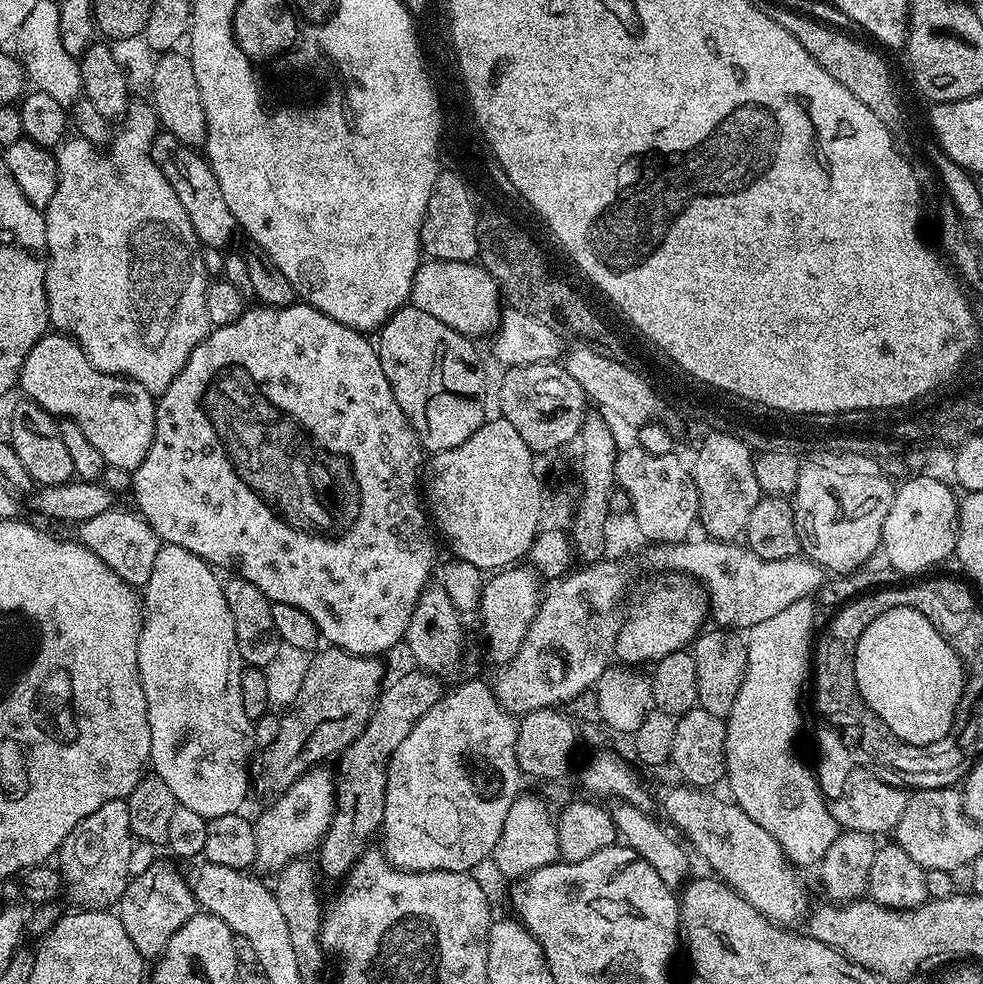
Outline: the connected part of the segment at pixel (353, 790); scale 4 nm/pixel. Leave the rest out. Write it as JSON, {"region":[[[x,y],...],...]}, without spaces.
{"region":[[[423,670],[411,671],[405,676],[398,677],[392,685],[389,683],[381,691],[380,699],[376,701],[376,708],[366,722],[362,734],[358,734],[358,738],[350,747],[339,753],[340,773],[337,771],[334,776],[336,781],[336,809],[333,811],[332,821],[318,849],[318,857],[320,856],[320,864],[318,860],[319,871],[323,875],[325,872],[330,879],[336,880],[335,882],[341,881],[347,876],[349,869],[356,864],[356,859],[369,847],[368,839],[381,831],[383,804],[386,802],[387,766],[391,760],[391,755],[394,754],[394,750],[397,750],[398,744],[405,741],[410,730],[414,729],[415,723],[446,692],[445,686],[440,685],[443,684],[441,677],[433,676],[432,673]]]}

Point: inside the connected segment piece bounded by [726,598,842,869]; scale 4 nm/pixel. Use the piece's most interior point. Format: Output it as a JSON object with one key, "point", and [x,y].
{"point":[785,800]}

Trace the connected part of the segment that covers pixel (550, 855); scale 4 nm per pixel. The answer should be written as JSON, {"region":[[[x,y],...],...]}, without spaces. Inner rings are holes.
{"region":[[[520,794],[507,811],[501,837],[490,855],[490,863],[502,875],[509,876],[509,881],[515,882],[521,876],[528,876],[534,870],[542,870],[542,866],[550,866],[559,860],[558,834],[553,813],[548,813],[547,806],[539,804],[534,797]]]}

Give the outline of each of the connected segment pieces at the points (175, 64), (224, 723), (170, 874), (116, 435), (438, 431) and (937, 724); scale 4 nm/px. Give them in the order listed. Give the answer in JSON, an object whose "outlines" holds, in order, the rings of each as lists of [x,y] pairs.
{"outlines":[[[[184,50],[162,52],[155,57],[150,83],[150,103],[159,125],[174,134],[188,147],[200,148],[207,143],[205,110],[202,106],[202,90],[198,90],[198,78],[194,78],[192,57]]],[[[173,544],[161,546],[154,560],[149,582],[142,588],[142,627],[138,642],[138,668],[142,688],[146,694],[148,721],[150,722],[151,771],[160,776],[162,782],[166,782],[166,786],[170,786],[170,794],[174,794],[179,807],[194,810],[194,814],[202,814],[208,820],[218,818],[222,814],[240,812],[243,809],[244,799],[248,796],[248,788],[250,792],[250,765],[253,763],[256,748],[256,739],[252,736],[254,722],[246,714],[246,706],[242,706],[242,674],[246,665],[240,656],[238,638],[234,634],[234,614],[230,614],[224,584],[215,574],[217,575],[213,565],[208,564],[202,557],[195,556],[190,550]]],[[[152,864],[145,872],[137,871],[129,879],[118,901],[118,915],[130,942],[138,946],[138,954],[152,962],[164,955],[166,946],[186,921],[196,915],[198,905],[191,883],[183,880],[168,864]]],[[[46,334],[40,341],[34,346],[34,350],[30,350],[30,354],[26,358],[26,362],[22,366],[20,371],[20,378],[18,381],[19,391],[24,391],[23,395],[27,399],[34,401],[38,406],[42,406],[42,410],[49,412],[51,416],[57,418],[64,418],[73,420],[76,425],[82,430],[82,434],[90,444],[94,446],[94,450],[98,450],[98,454],[102,454],[105,465],[122,468],[125,470],[134,470],[141,464],[146,458],[146,454],[150,450],[150,446],[154,442],[154,426],[156,425],[156,400],[153,393],[148,392],[141,384],[134,382],[133,380],[127,380],[125,376],[115,376],[114,374],[106,374],[100,372],[91,364],[86,358],[86,354],[76,345],[75,340],[70,336],[63,334]]],[[[415,306],[399,308],[378,330],[382,374],[414,426],[421,448],[435,454],[462,445],[486,421],[484,403],[488,384],[480,369],[480,356],[469,337],[438,322],[434,314]]],[[[895,608],[886,610],[886,614],[878,614],[878,618],[862,630],[862,638],[858,638],[854,674],[860,697],[866,706],[875,716],[882,718],[882,722],[886,722],[889,730],[903,744],[927,748],[949,739],[948,734],[953,731],[954,712],[964,690],[966,664],[934,623],[918,610]]]]}

